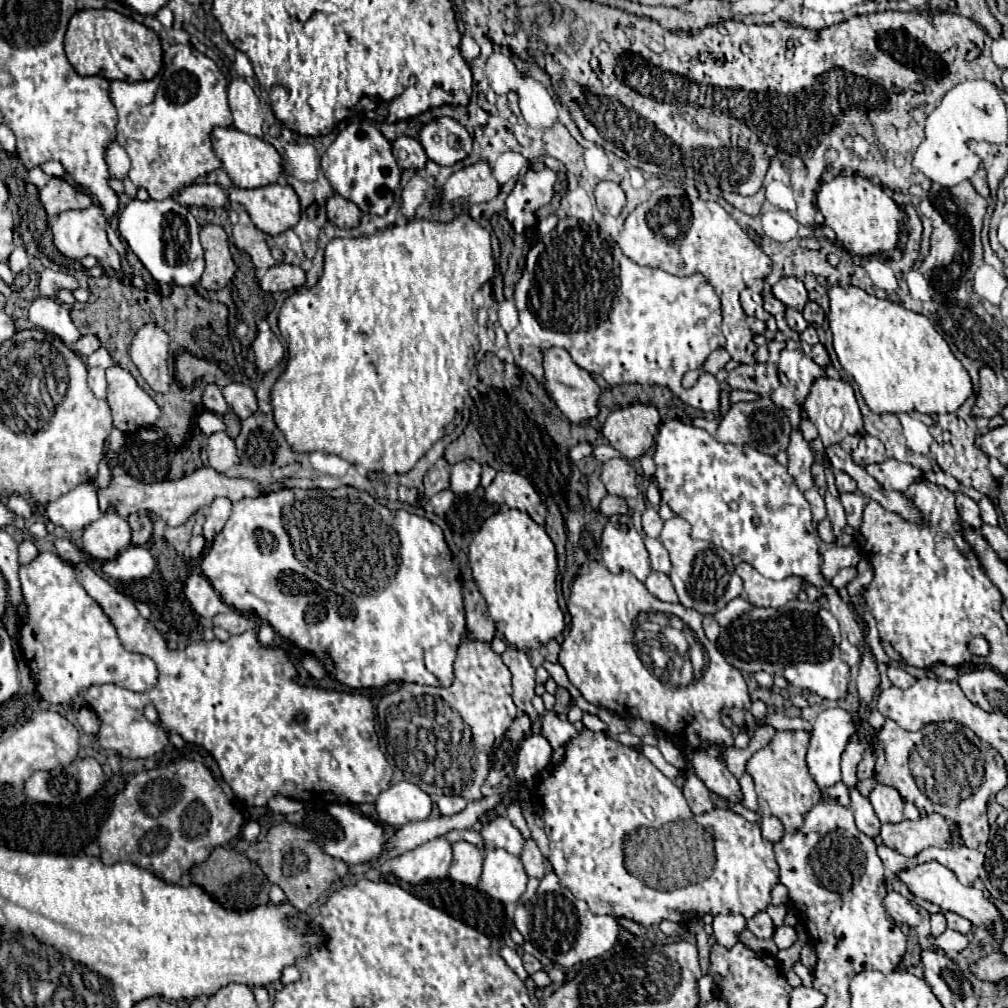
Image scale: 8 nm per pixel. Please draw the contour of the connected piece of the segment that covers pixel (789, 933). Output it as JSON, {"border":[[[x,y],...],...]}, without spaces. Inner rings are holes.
{"border":[[[779,926],[779,928],[775,930],[773,940],[775,940],[777,948],[789,948],[789,946],[793,946],[793,944],[797,942],[797,932],[795,932],[795,928]]]}

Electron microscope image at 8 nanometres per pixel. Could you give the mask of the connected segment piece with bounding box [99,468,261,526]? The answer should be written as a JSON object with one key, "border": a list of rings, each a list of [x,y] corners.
{"border":[[[199,468],[189,476],[183,476],[179,480],[165,480],[155,484],[139,482],[131,476],[113,476],[107,488],[99,490],[99,504],[101,512],[117,512],[121,518],[127,518],[133,512],[153,512],[161,520],[165,520],[169,526],[181,526],[185,524],[199,508],[209,506],[215,498],[225,496],[231,502],[237,502],[241,498],[255,498],[261,496],[259,488],[255,488],[253,480],[245,478],[229,478],[225,474],[215,472],[213,468]]]}

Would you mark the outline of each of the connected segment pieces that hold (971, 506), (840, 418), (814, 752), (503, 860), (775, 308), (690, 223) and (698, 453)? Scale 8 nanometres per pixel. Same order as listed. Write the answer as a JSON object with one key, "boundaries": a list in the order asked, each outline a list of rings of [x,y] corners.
{"boundaries":[[[[961,490],[955,492],[955,498],[957,498],[957,512],[959,512],[961,520],[963,520],[965,524],[973,526],[973,528],[981,528],[983,522],[981,522],[981,516],[979,516],[979,508],[977,508],[977,504],[975,504],[969,496],[965,496]]],[[[827,376],[823,378],[817,378],[811,386],[811,392],[805,400],[805,412],[807,412],[807,418],[817,426],[819,430],[819,438],[823,440],[825,446],[833,444],[833,442],[839,442],[843,440],[847,434],[851,432],[859,432],[859,428],[863,426],[863,420],[861,420],[861,412],[859,412],[859,406],[857,406],[857,400],[853,396],[853,388],[849,382],[843,382],[843,380],[831,380]]],[[[827,708],[817,716],[811,730],[807,766],[821,790],[841,780],[841,754],[853,732],[853,718],[841,708]]],[[[489,850],[483,862],[481,888],[503,904],[517,902],[527,888],[527,874],[517,856],[505,850]]],[[[769,298],[765,302],[765,310],[777,320],[777,328],[780,331],[784,331],[788,328],[788,324],[785,319],[786,306],[783,302],[779,302],[777,298]]],[[[659,188],[651,194],[649,200],[645,200],[643,204],[639,204],[625,220],[621,236],[619,236],[619,248],[623,250],[623,254],[627,258],[631,258],[635,264],[639,266],[653,266],[653,268],[663,268],[675,276],[687,276],[693,272],[701,272],[717,290],[719,298],[721,298],[721,306],[723,306],[723,336],[727,340],[725,350],[731,354],[731,358],[739,364],[753,364],[755,362],[755,350],[757,344],[753,342],[753,332],[747,326],[747,316],[741,308],[739,302],[739,292],[755,282],[757,278],[765,278],[771,272],[771,260],[769,256],[741,230],[741,226],[731,218],[729,212],[725,212],[723,206],[719,206],[717,202],[711,200],[701,200],[695,198],[695,202],[691,202],[683,192],[671,192],[667,194],[667,188]]],[[[669,420],[661,426],[655,442],[653,460],[657,466],[655,476],[657,476],[661,500],[669,504],[669,508],[677,516],[681,516],[691,524],[693,538],[707,540],[711,544],[725,548],[729,554],[739,556],[743,562],[751,564],[765,578],[771,578],[771,580],[783,580],[789,576],[803,578],[811,586],[819,588],[821,596],[827,600],[829,612],[833,612],[841,630],[847,632],[849,640],[855,646],[863,644],[863,634],[851,616],[849,604],[843,602],[837,588],[833,588],[831,582],[827,582],[825,576],[821,574],[823,558],[819,554],[819,546],[817,546],[819,538],[811,518],[809,502],[805,500],[803,492],[797,488],[793,476],[789,476],[787,466],[779,464],[775,456],[765,456],[763,452],[757,452],[747,444],[743,446],[721,444],[705,430],[695,428],[693,424],[685,424],[681,420]]]]}

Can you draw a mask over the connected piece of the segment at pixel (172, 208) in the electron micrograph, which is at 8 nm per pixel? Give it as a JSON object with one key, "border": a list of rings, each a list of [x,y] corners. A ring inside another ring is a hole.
{"border":[[[131,200],[121,212],[119,212],[119,234],[123,242],[127,242],[127,248],[141,260],[145,270],[157,280],[165,284],[175,284],[175,286],[193,286],[199,282],[203,274],[203,248],[199,244],[199,230],[201,226],[197,224],[195,216],[175,200]]]}

